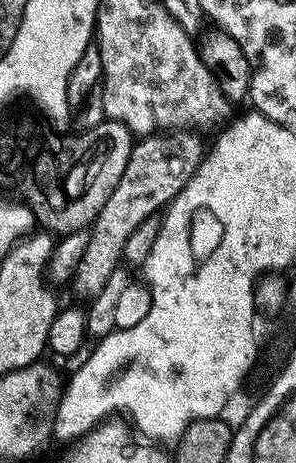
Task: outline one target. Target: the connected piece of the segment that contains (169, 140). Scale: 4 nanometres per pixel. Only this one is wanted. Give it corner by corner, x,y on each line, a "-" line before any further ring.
159,132
135,141
132,156
128,156
128,168
124,168
120,184
116,184
112,196
108,196
108,204
100,208
100,216
96,216
89,229
87,248
74,268
72,287
80,297
92,300
100,296
104,284
108,284
108,276
120,269
128,236
132,236
144,220
155,217
163,207
173,202
188,184
204,157
204,145
198,138
201,137
194,132

